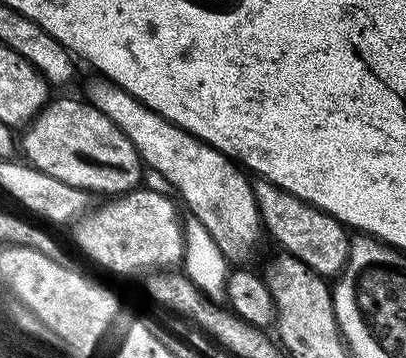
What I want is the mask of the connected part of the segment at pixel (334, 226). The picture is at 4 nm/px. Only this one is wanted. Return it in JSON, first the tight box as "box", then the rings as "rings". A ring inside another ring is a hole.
{"box":[259,194,349,278],"rings":[[[286,194],[279,202],[263,202],[259,207],[259,218],[262,220],[264,230],[271,235],[282,247],[303,264],[309,265],[314,272],[324,278],[332,278],[345,265],[348,264],[349,251],[348,232],[343,225],[322,211],[311,207],[305,202]]]}

